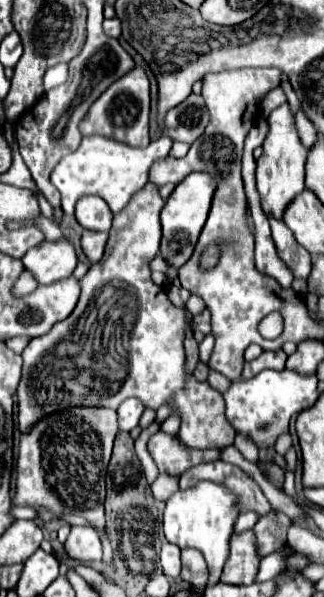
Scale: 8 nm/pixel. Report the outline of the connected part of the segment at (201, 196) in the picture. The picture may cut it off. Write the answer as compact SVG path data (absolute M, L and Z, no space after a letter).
M191 172L183 182L177 184L169 200L161 210L161 226L163 226L163 240L161 240L161 254L173 268L183 266L197 244L199 232L207 220L213 194L217 190L217 180L207 172Z

